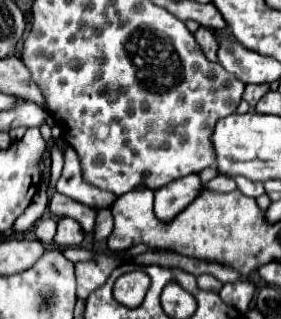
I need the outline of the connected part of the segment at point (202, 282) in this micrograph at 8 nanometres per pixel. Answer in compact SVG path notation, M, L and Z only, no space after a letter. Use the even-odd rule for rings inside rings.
M199 275L197 277L197 285L201 289L207 289L207 291L219 291L221 289L221 281L217 281L213 275Z

